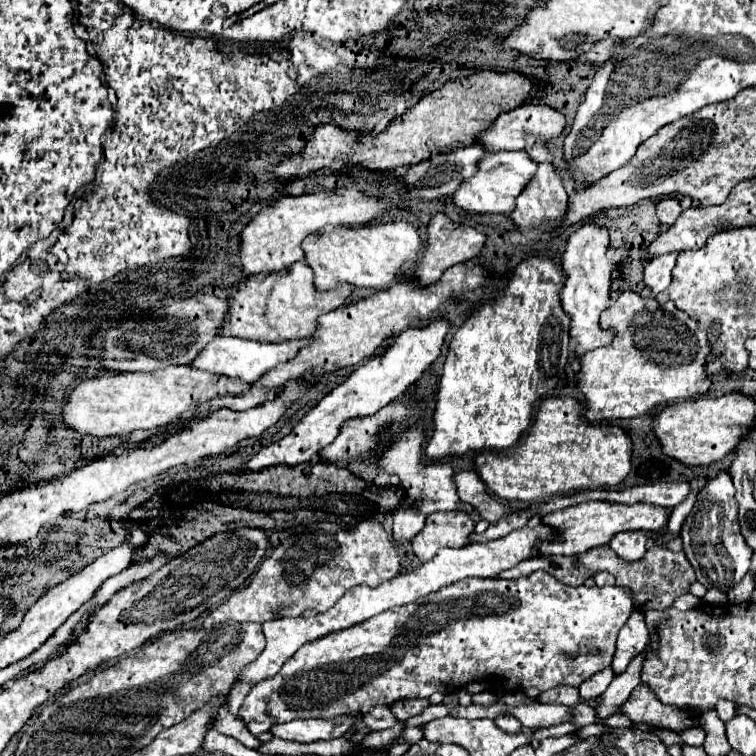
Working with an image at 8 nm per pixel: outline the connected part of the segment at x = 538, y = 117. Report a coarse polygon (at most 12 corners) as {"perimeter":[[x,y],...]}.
{"perimeter":[[547,104],[501,114],[479,138],[489,150],[525,150],[525,138],[555,140],[565,116]]}

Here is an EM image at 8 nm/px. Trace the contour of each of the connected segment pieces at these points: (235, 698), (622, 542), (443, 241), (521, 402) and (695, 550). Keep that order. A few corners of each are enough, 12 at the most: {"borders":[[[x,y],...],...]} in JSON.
{"borders":[[[235,686],[227,698],[227,708],[237,714],[251,686]],[[619,532],[611,548],[625,562],[639,562],[647,552],[643,532]],[[439,212],[413,272],[439,282],[443,272],[477,258],[487,236]],[[531,256],[455,332],[427,462],[507,450],[569,358]],[[727,472],[709,478],[681,538],[697,582],[727,594],[749,572]]]}

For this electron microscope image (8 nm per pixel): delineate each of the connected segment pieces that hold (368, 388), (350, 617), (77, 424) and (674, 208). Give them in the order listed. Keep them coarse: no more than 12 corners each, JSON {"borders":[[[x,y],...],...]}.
{"borders":[[[445,320],[411,328],[239,472],[315,460],[439,356]],[[551,526],[441,548],[383,586],[355,586],[313,618],[263,622],[259,684],[307,642],[407,606],[469,576],[497,578],[555,542]],[[187,364],[75,386],[63,418],[95,436],[155,432],[251,384]],[[677,198],[657,204],[657,218],[673,226],[681,212]]]}

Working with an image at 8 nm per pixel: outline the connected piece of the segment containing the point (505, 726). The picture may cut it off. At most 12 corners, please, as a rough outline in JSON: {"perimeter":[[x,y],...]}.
{"perimeter":[[511,714],[495,718],[501,730],[519,730],[521,722]]}

